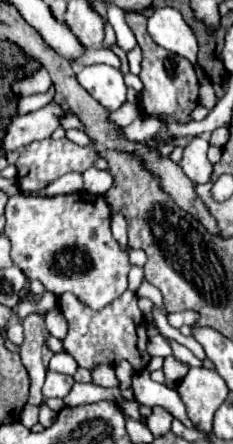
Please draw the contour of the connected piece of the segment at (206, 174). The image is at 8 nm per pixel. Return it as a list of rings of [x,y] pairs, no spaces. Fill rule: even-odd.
[[[194,137],[186,149],[184,149],[184,157],[180,161],[184,173],[192,179],[192,183],[196,185],[204,185],[210,181],[212,177],[212,163],[206,157],[208,151],[208,141],[204,137]]]

